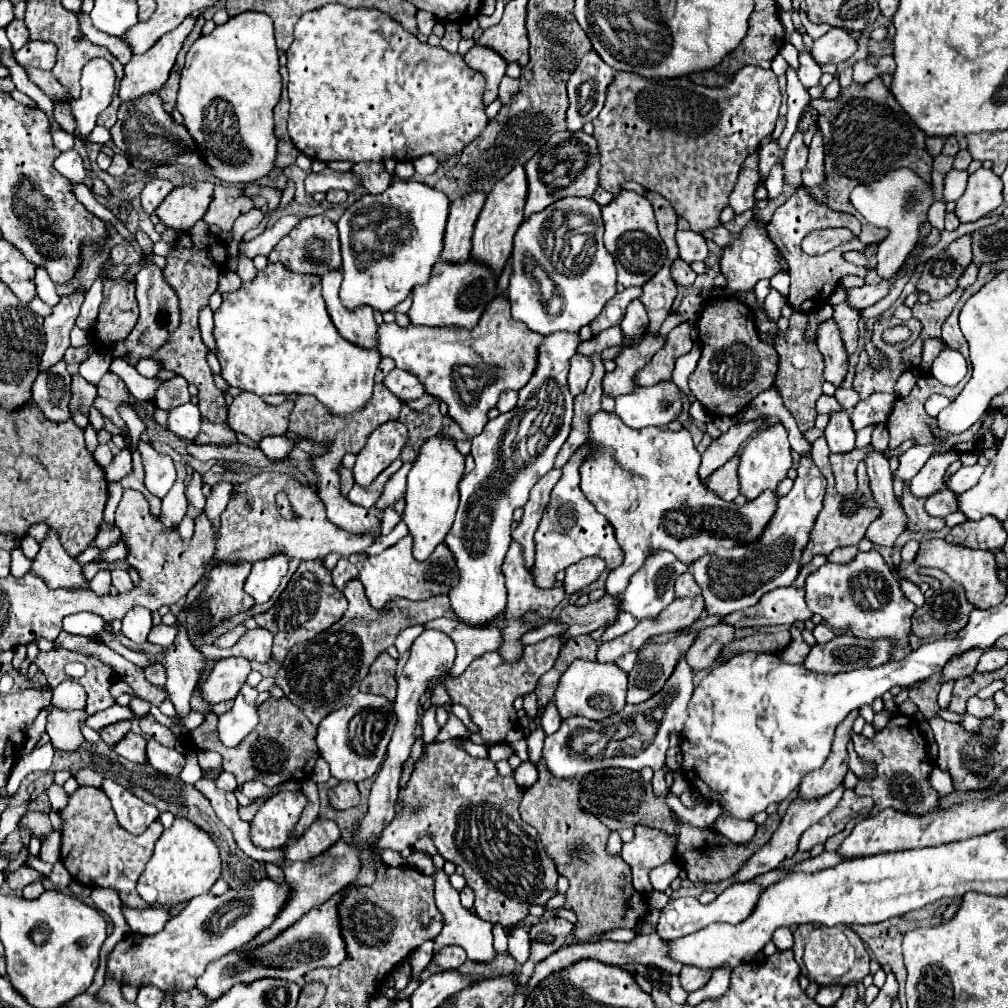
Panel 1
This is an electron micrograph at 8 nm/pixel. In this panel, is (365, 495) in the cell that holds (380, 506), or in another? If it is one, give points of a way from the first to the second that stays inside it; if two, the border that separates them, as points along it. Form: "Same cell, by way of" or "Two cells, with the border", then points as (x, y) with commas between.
Two cells, with the border (373, 509), (374, 504), (376, 504), (384, 491), (386, 482), (402, 467), (403, 463)

